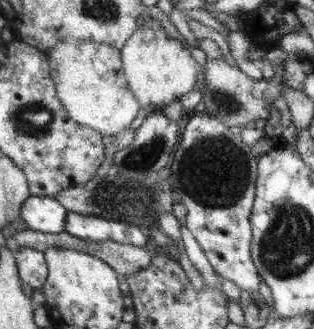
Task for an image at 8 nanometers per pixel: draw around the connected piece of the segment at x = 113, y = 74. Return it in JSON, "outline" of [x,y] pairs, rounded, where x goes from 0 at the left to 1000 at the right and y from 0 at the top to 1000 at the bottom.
{"outline":[[[268,122],[207,125],[150,167],[191,304],[248,377],[363,413],[455,337],[404,264],[382,158],[357,137]]]}

